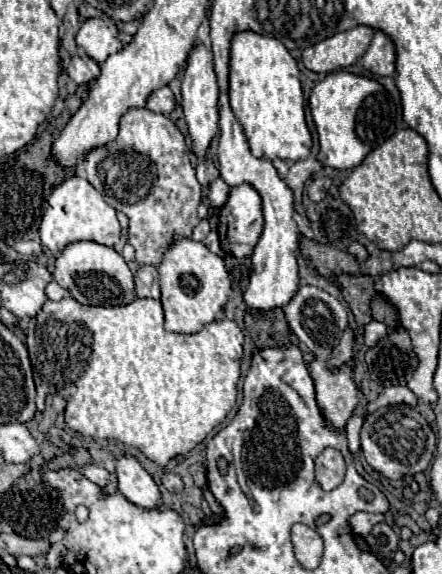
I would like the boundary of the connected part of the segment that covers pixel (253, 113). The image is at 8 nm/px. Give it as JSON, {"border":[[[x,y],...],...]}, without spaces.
{"border":[[[240,32],[230,50],[230,106],[240,120],[256,158],[304,160],[312,148],[312,134],[304,118],[304,94],[300,70],[280,40]]]}

